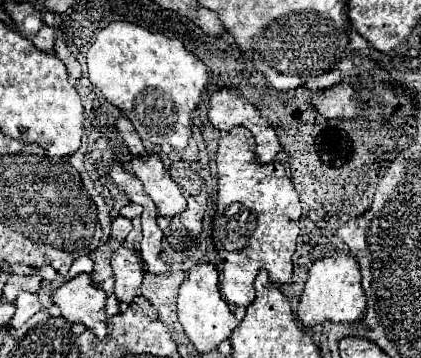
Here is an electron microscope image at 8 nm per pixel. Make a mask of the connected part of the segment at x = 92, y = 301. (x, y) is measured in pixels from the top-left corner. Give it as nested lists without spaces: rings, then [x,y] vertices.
[[[78,275],[52,293],[54,303],[60,307],[64,319],[72,323],[84,323],[98,339],[106,339],[106,299],[108,295],[94,287],[90,275]]]

